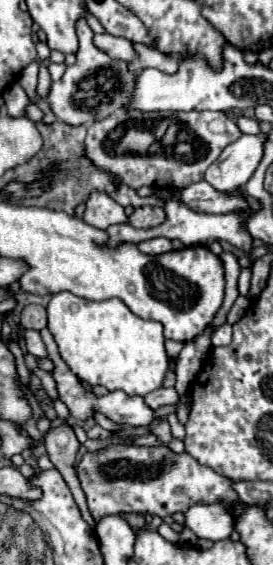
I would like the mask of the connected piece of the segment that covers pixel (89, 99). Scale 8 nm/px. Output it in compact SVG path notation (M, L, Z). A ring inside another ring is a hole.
M79 18L75 28L77 28L77 38L79 38L77 62L65 70L61 80L53 82L47 102L53 114L61 122L67 122L71 126L81 126L81 124L93 124L121 110L129 102L131 90L135 86L135 74L127 70L125 62L113 60L105 52L93 46L93 40L91 40L93 30L85 22L85 18Z

